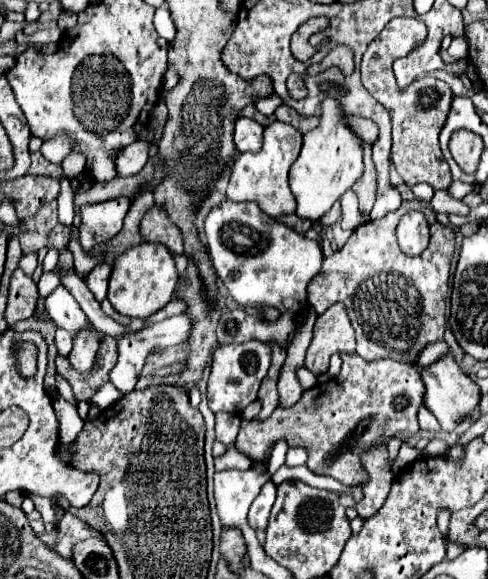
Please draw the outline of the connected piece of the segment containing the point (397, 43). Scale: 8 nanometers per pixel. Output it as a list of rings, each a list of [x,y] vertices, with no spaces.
[[[409,17],[393,18],[365,50],[361,60],[361,82],[367,92],[391,112],[391,160],[395,156],[395,168],[401,174],[403,182],[409,188],[425,182],[431,184],[435,190],[447,190],[453,180],[449,164],[439,150],[439,130],[445,124],[453,94],[443,80],[437,80],[433,76],[423,76],[401,90],[397,88],[392,69],[395,59],[407,56],[425,41],[426,36],[427,28],[423,22]]]

